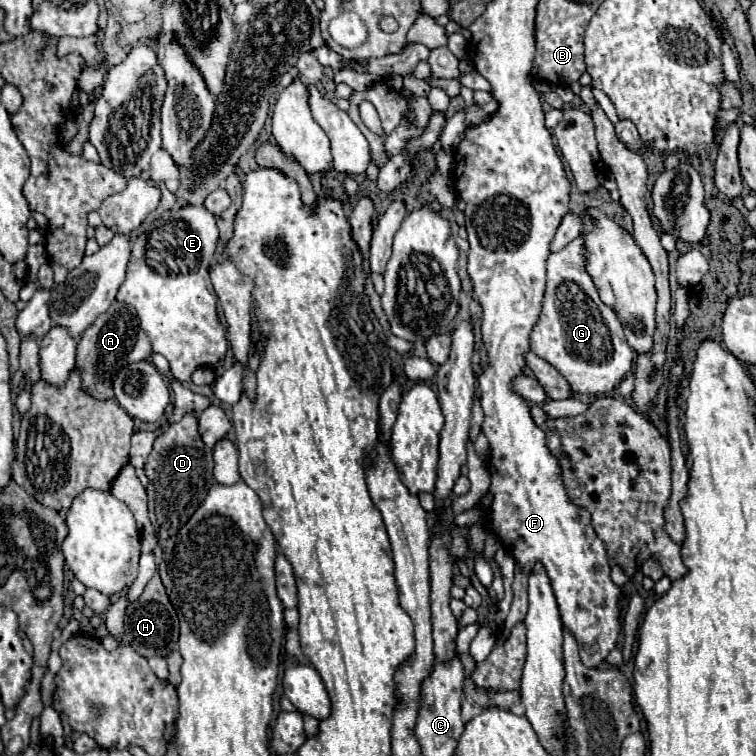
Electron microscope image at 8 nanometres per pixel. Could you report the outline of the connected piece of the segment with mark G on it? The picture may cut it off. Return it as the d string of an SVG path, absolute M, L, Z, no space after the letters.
M585 233L575 237L561 251L549 255L547 291L539 323L531 333L531 351L551 363L571 383L575 393L603 397L631 371L635 353L625 341L621 321L617 321L613 309L599 299L597 287L585 267Z

